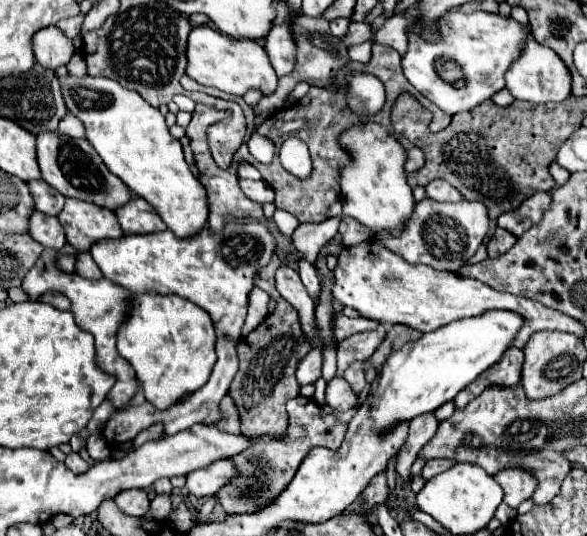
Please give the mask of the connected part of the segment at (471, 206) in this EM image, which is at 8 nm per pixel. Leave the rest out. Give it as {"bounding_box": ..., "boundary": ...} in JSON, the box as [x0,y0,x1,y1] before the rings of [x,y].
{"bounding_box":[379,199,489,271],"boundary":[[[423,199],[415,203],[415,211],[405,223],[405,229],[399,237],[391,237],[389,233],[381,233],[379,241],[397,255],[401,255],[409,263],[423,263],[433,269],[453,271],[457,263],[469,261],[469,257],[477,251],[483,237],[489,231],[487,209],[479,201],[459,201],[459,203],[437,203],[431,199]]]}

